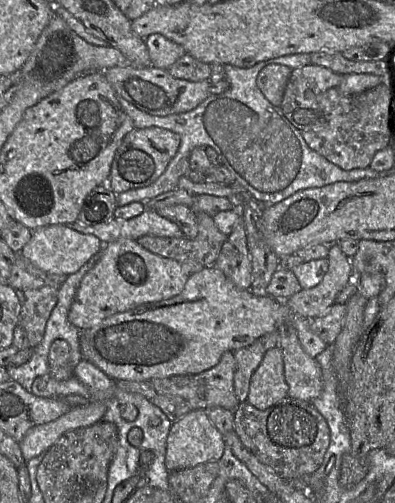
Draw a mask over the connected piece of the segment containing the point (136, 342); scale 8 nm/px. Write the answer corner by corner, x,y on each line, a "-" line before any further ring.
213,266
191,274
187,279
182,292
173,298
162,300
160,302
142,304
133,308
132,310
114,314
98,322
91,328
81,331
80,349
84,360
87,360
99,368
113,380
150,381
156,378
167,378
177,375
194,375
211,369
217,365
222,354
226,351
234,352
241,348
248,347
260,337
277,331
277,328
282,324
291,324
296,329
300,345
302,346
304,352
312,358
315,358
328,346
318,335
316,335
311,330
310,320
294,313
287,305
285,300
275,299
271,296
256,296
250,291
250,289
240,289
236,287
221,270

